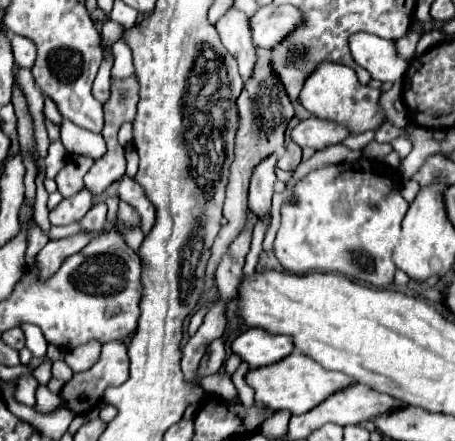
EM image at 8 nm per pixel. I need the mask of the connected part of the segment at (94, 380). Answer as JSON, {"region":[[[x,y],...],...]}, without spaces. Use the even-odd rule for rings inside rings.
{"region":[[[108,342],[102,346],[102,356],[100,360],[86,372],[76,372],[60,390],[60,406],[58,408],[66,408],[70,410],[74,416],[84,416],[88,414],[100,400],[102,400],[102,392],[110,386],[118,386],[124,384],[130,376],[130,360],[126,356],[126,342]]]}

